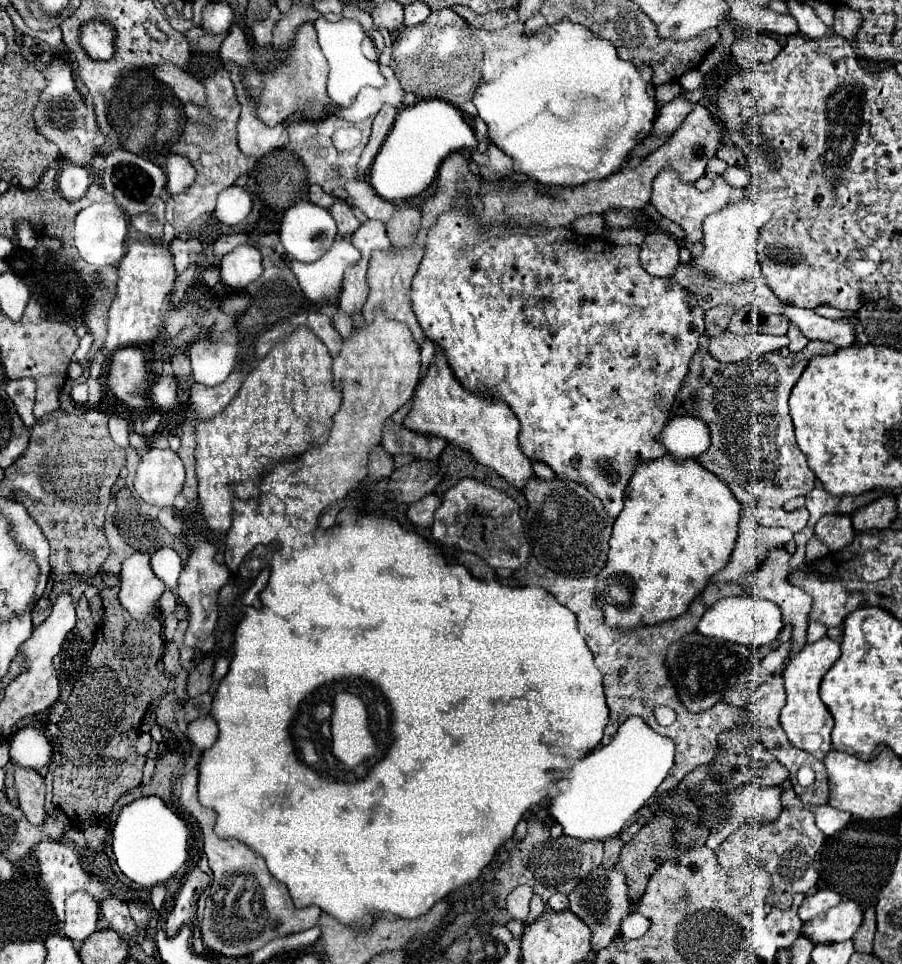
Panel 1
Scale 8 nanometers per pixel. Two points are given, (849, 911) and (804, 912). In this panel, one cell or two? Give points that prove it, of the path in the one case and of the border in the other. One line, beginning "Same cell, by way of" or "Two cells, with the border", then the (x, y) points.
Two cells, with the border (804, 923), (812, 920), (815, 916), (819, 916), (820, 913), (825, 913), (828, 909), (834, 908), (842, 901)

